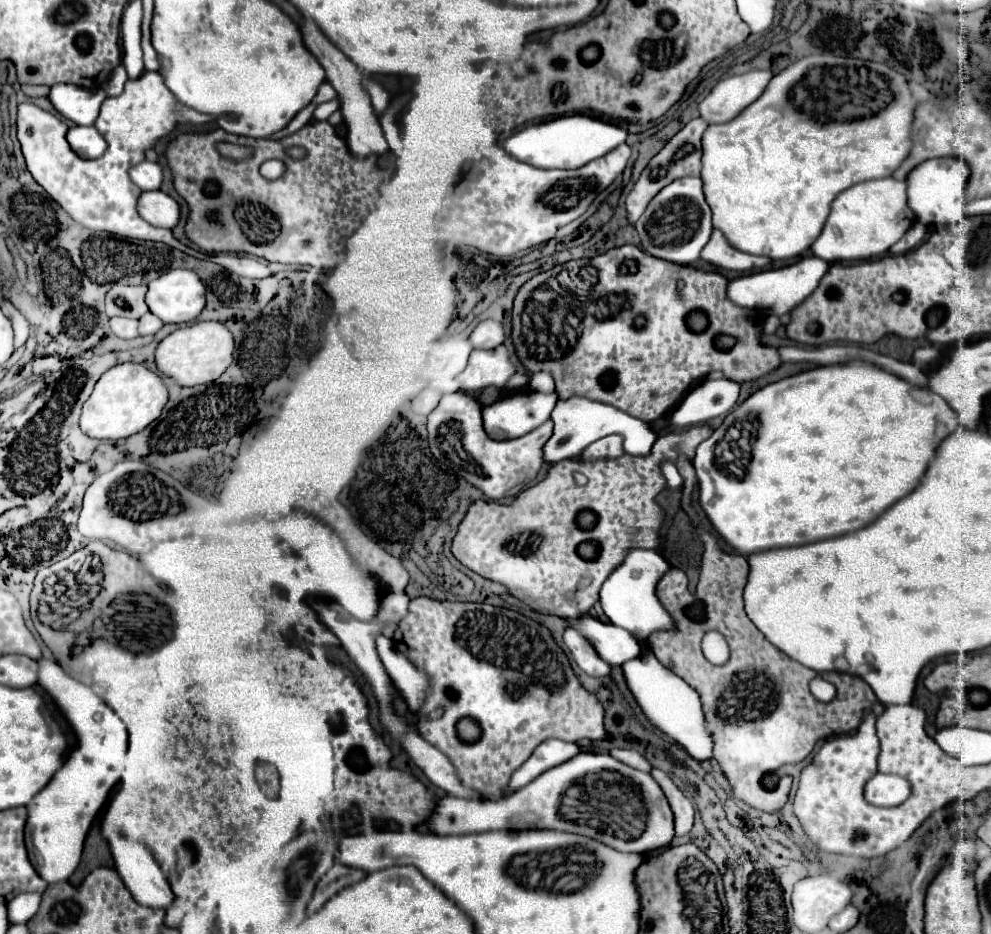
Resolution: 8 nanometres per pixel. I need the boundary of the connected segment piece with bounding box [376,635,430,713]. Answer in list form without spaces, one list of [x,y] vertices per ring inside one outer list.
[[[380,635],[376,639],[376,649],[392,683],[402,693],[410,711],[418,713],[428,697],[430,677],[422,669],[418,669],[406,655],[396,651],[396,647],[392,647],[392,639]]]

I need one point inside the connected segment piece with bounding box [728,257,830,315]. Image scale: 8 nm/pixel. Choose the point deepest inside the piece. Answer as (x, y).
(779, 291)

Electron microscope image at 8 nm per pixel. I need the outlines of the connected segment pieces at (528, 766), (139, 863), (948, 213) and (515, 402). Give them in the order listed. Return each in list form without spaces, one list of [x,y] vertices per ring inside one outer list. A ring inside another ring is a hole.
[[[548,739],[548,741],[540,743],[536,747],[536,751],[532,753],[532,757],[512,775],[512,779],[510,779],[508,787],[504,789],[502,797],[512,793],[512,791],[522,789],[524,785],[534,781],[544,771],[548,771],[556,765],[562,765],[564,761],[570,761],[578,753],[580,753],[580,747],[576,743],[564,743],[560,739]]]
[[[116,837],[110,841],[110,851],[112,851],[112,857],[116,861],[116,869],[122,877],[122,881],[126,883],[128,891],[134,895],[134,899],[146,907],[160,907],[160,909],[168,909],[168,905],[172,903],[174,895],[172,895],[172,889],[162,873],[162,869],[158,867],[158,863],[154,861],[154,857],[150,855],[150,851],[140,843],[140,841],[134,841],[130,837]]]
[[[958,157],[930,159],[920,163],[908,175],[908,203],[912,205],[918,221],[924,225],[950,225],[962,219],[962,197],[970,179],[970,167]]]
[[[514,393],[490,407],[484,407],[484,429],[488,437],[504,441],[516,439],[550,419],[556,405],[556,393]]]

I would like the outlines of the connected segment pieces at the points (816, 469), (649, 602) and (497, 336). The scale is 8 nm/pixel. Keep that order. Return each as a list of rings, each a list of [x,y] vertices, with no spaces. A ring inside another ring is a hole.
[[[856,359],[856,361],[846,361],[840,365],[816,367],[816,369],[780,379],[776,383],[770,383],[770,385],[758,389],[744,403],[740,403],[736,409],[732,409],[726,415],[724,423],[712,433],[710,439],[702,441],[696,447],[694,469],[696,469],[698,481],[700,481],[700,505],[706,511],[714,529],[724,537],[724,541],[728,545],[732,545],[742,555],[772,549],[772,547],[774,549],[776,547],[792,547],[792,545],[804,545],[804,543],[812,543],[812,541],[822,541],[822,539],[846,535],[850,531],[856,531],[856,529],[870,525],[890,505],[894,505],[896,501],[900,501],[902,497],[912,493],[920,485],[920,481],[928,469],[928,463],[934,457],[938,445],[948,435],[952,435],[958,427],[960,427],[960,421],[956,417],[956,411],[940,395],[932,393],[926,387],[912,385],[912,383],[872,365],[872,363]],[[910,391],[922,391],[922,403],[918,399],[914,399],[914,395]]]
[[[632,549],[624,559],[624,563],[618,569],[614,569],[614,573],[602,585],[600,605],[604,613],[614,625],[630,631],[640,643],[644,643],[656,631],[674,627],[672,615],[664,609],[664,605],[656,595],[656,585],[668,569],[670,569],[668,563],[656,551]]]
[[[492,319],[478,323],[470,335],[470,341],[476,349],[494,349],[494,347],[502,345],[504,339],[506,339],[506,333],[504,333],[502,323],[492,321]]]

